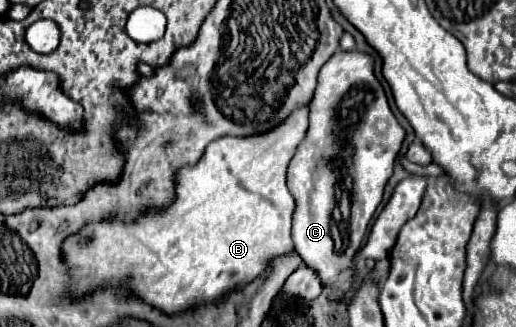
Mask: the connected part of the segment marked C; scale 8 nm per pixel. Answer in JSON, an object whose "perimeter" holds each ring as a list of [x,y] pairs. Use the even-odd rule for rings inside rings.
{"perimeter":[[[338,50],[332,54],[332,58],[322,66],[318,74],[318,86],[310,104],[308,136],[298,146],[298,152],[288,168],[288,188],[296,198],[292,240],[298,256],[318,274],[324,290],[328,290],[326,296],[332,302],[342,302],[342,298],[346,298],[346,294],[354,288],[354,256],[360,250],[366,226],[382,200],[384,186],[392,176],[394,160],[402,146],[402,140],[404,128],[392,114],[386,92],[374,76],[374,58],[358,50]]]}

